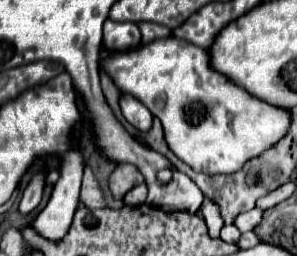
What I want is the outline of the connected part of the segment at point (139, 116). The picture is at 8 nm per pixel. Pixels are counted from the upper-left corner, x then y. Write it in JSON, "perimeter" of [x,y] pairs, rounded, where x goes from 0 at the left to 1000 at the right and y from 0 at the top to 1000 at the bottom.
{"perimeter":[[[411,371],[411,449],[478,520],[498,520],[512,496],[512,441],[444,371]]]}

